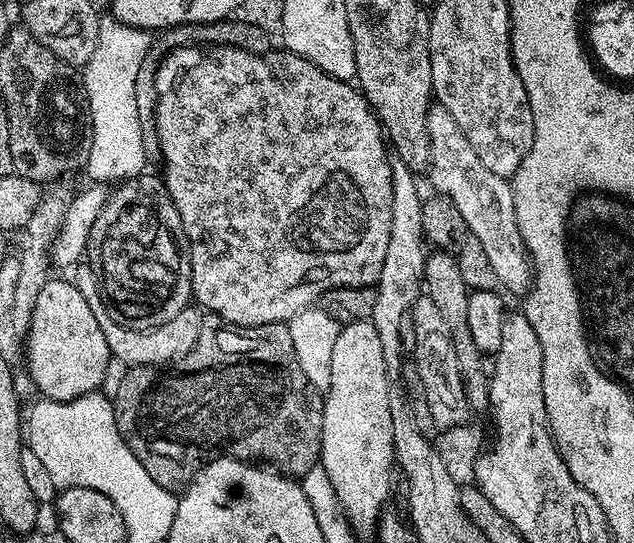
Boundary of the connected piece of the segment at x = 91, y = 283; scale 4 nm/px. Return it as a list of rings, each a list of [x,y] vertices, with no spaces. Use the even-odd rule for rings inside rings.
[[[79,265],[73,268],[72,282],[76,289],[80,289],[84,301],[88,301],[88,306],[92,308],[92,313],[101,331],[104,332],[104,341],[108,341],[111,356],[124,361],[127,365],[147,367],[169,364],[177,357],[186,355],[204,330],[203,312],[194,305],[185,307],[180,313],[176,313],[172,321],[164,321],[164,325],[151,327],[148,331],[134,331],[131,327],[116,325],[116,321],[108,317],[108,309],[102,300],[102,292],[98,289],[98,278],[95,277],[94,270],[89,265]]]

